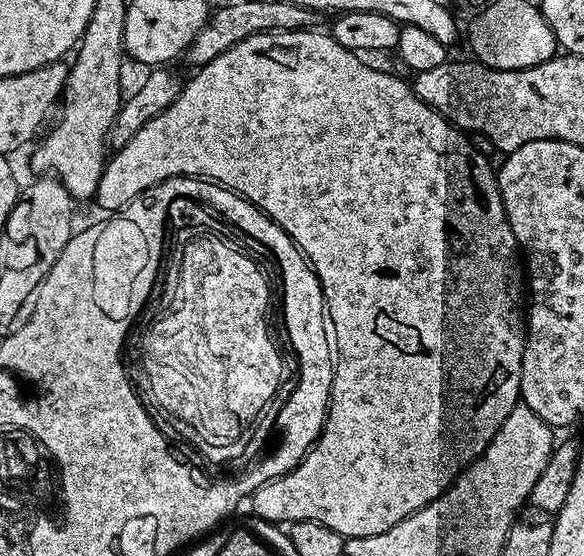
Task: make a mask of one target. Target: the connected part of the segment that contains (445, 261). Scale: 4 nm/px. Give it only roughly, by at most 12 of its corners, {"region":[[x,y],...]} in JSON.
{"region":[[322,29],[265,31],[107,158],[276,221],[326,425],[248,506],[363,539],[520,401],[486,157]]}

